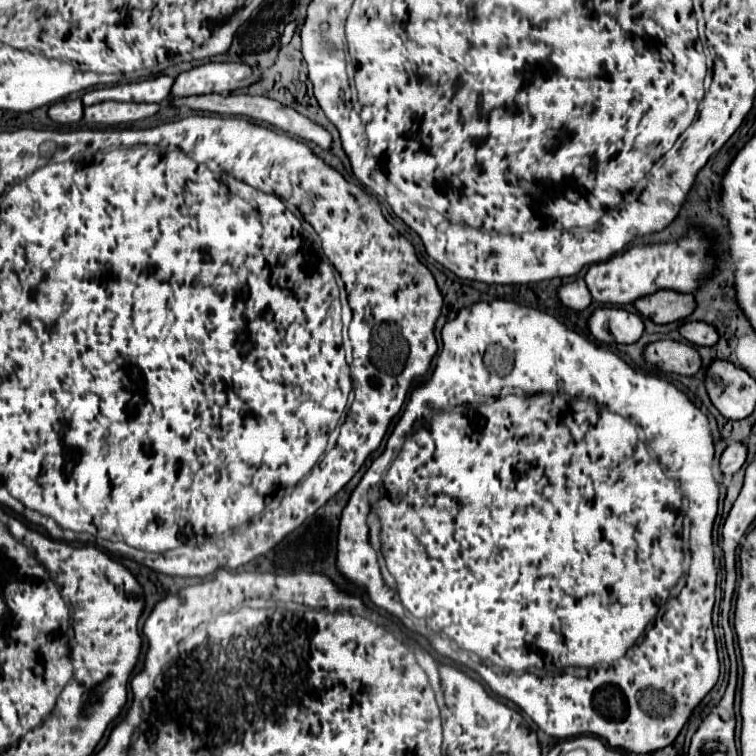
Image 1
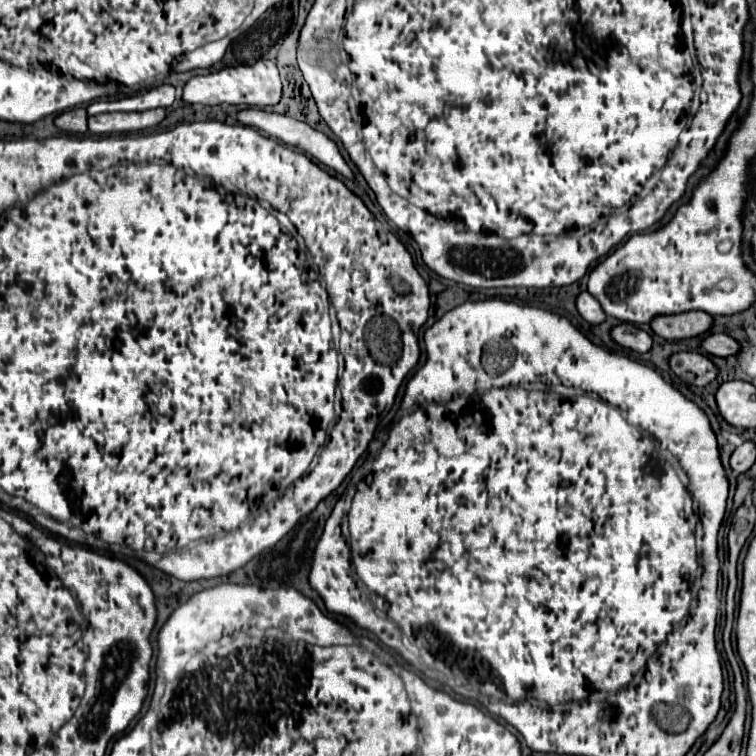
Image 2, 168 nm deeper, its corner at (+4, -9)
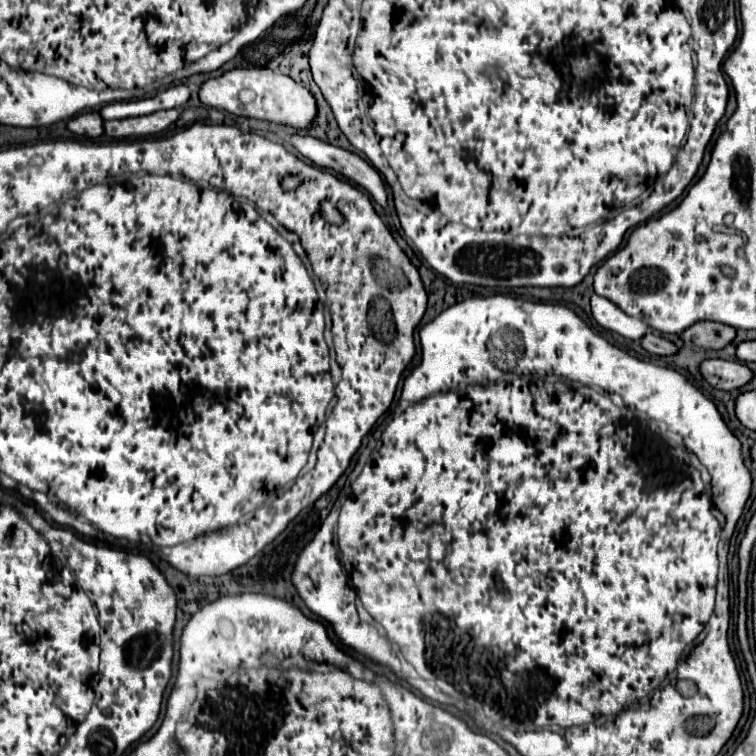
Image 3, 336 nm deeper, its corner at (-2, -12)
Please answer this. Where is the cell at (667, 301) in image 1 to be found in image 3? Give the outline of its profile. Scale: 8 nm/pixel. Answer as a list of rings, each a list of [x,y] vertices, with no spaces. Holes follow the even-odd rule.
[[[706,320],[682,332],[682,340],[688,340],[704,350],[720,350],[728,346],[734,340],[734,336],[736,336],[736,330],[732,326],[726,326],[720,322],[706,322]]]

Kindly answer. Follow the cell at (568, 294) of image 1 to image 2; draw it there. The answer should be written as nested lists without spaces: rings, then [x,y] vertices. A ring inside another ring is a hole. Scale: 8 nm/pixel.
[[[582,291],[576,299],[576,307],[578,307],[578,313],[588,321],[588,323],[604,323],[606,321],[606,313],[602,309],[602,305],[588,293],[588,291]]]

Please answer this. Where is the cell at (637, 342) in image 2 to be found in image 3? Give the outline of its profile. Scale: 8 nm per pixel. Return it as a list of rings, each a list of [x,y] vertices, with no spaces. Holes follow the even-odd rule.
[[[648,332],[648,334],[640,340],[640,346],[642,346],[644,350],[648,350],[650,354],[658,354],[658,356],[670,356],[670,354],[676,352],[676,346],[674,346],[670,340],[662,338],[658,332]]]

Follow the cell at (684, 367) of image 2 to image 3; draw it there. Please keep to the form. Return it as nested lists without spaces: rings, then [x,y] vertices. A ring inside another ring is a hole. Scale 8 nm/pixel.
[[[704,360],[700,364],[700,374],[710,386],[718,390],[740,388],[752,378],[752,372],[744,364],[728,360]]]

